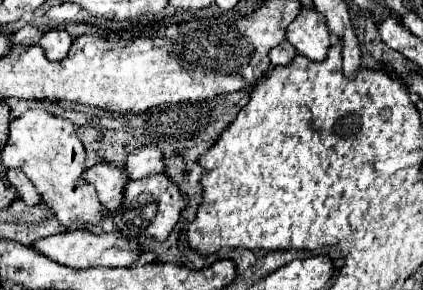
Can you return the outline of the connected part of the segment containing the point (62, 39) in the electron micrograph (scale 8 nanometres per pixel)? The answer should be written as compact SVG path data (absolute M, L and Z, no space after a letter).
M52 29L52 31L44 33L40 39L40 47L46 51L46 57L50 61L64 59L70 45L72 45L72 37L64 29Z

